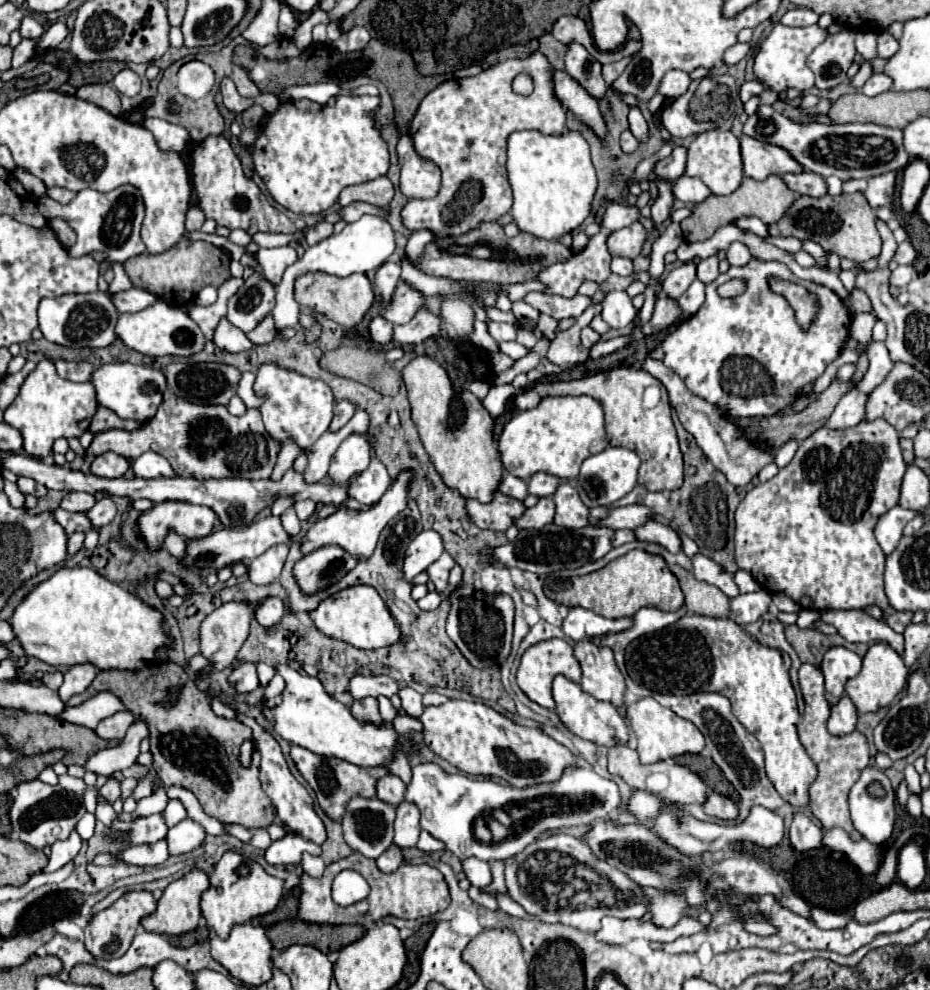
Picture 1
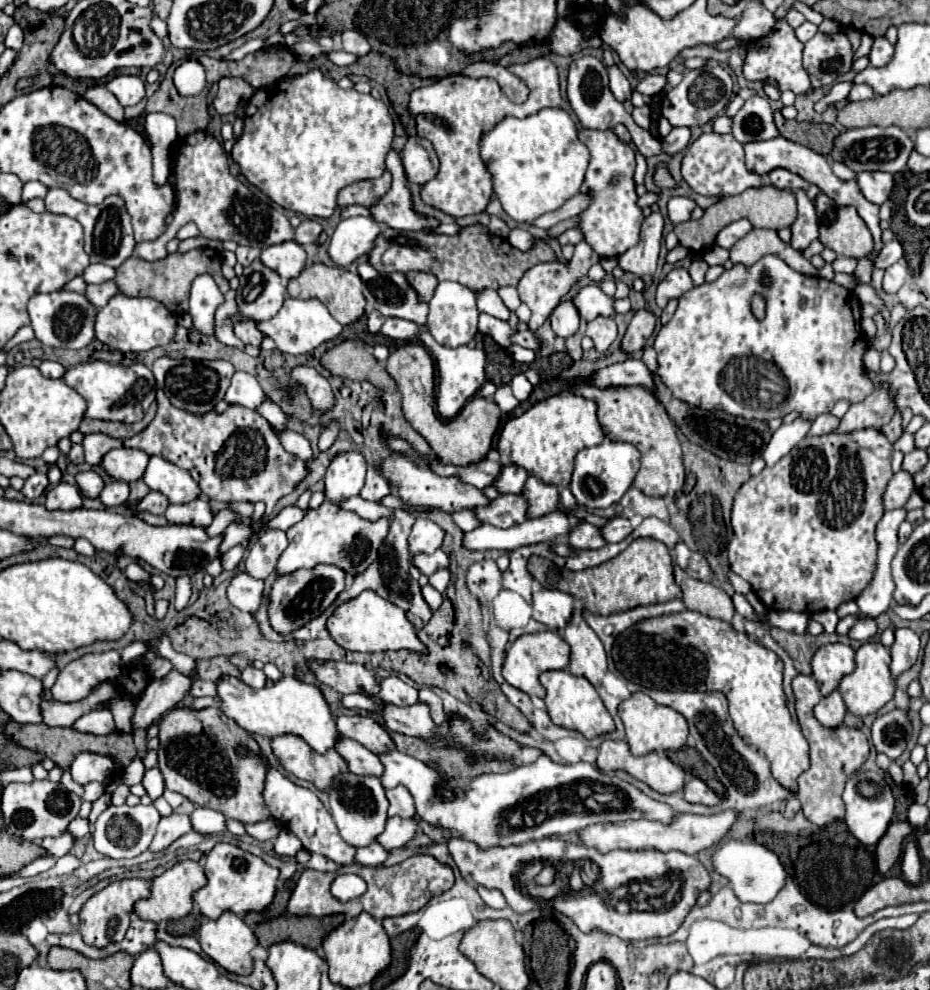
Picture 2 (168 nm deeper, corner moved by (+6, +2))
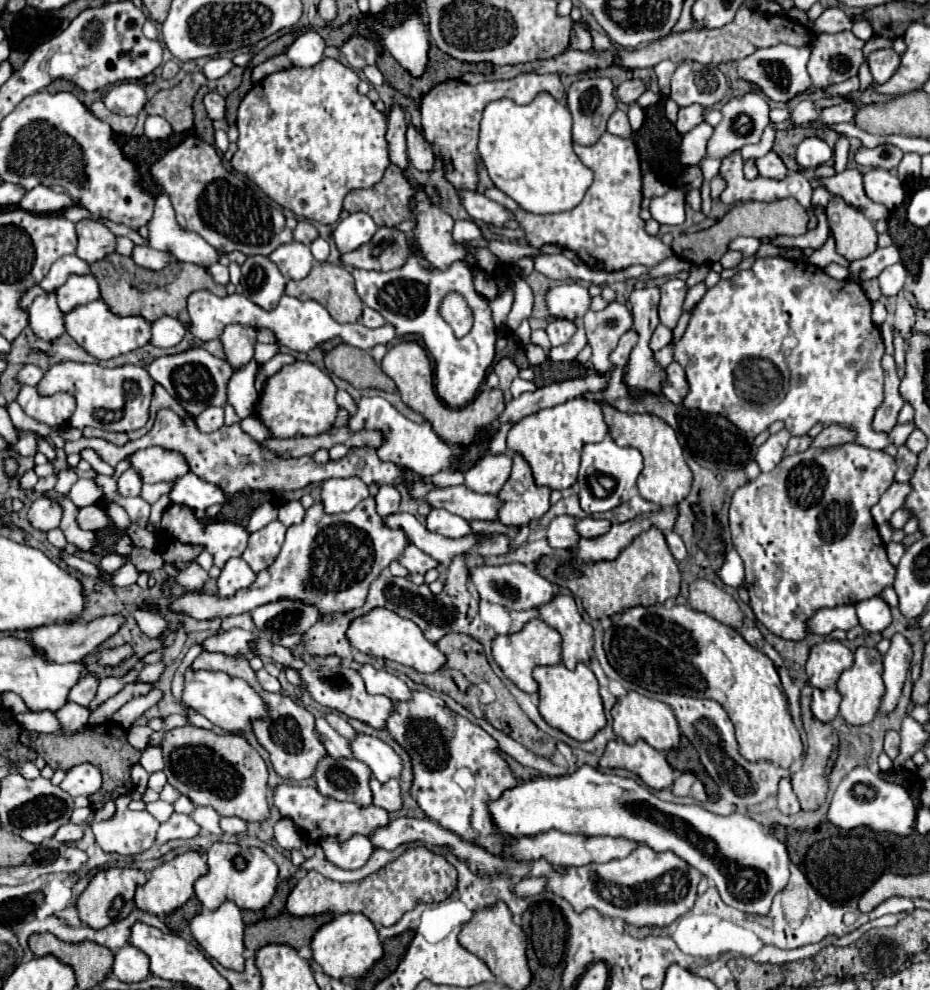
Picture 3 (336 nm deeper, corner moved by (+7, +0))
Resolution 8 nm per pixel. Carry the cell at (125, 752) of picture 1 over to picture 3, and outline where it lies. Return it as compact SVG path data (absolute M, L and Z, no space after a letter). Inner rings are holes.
M84 762L70 768L60 786L70 796L90 796L100 788L100 784L102 784L102 778L98 778L98 768L94 764Z

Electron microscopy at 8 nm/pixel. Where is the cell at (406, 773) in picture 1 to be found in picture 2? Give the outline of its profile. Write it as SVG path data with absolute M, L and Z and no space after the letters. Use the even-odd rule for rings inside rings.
M343 714L343 716L337 716L335 724L343 736L361 742L373 754L379 754L387 748L395 748L387 730L379 722L375 722L371 716Z

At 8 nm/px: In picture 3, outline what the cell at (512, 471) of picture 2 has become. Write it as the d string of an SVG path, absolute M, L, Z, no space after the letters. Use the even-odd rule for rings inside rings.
M488 454L466 472L466 486L478 494L498 494L512 472L508 454Z

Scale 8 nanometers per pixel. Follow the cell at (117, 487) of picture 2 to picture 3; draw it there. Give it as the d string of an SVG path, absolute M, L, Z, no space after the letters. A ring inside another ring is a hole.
M128 468L120 478L118 478L118 494L120 496L138 496L140 494L140 488L142 488L142 482L140 482L140 476Z

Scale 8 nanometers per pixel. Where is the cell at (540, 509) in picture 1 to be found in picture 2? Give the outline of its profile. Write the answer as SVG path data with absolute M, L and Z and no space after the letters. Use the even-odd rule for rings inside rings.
M501 494L491 500L485 508L473 508L479 522L489 522L499 528L509 528L527 520L527 502L523 496Z

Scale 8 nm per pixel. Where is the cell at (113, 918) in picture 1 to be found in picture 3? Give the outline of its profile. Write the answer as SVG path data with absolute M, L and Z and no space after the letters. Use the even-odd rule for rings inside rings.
M110 868L106 872L98 872L90 880L88 888L80 894L78 904L76 904L82 924L86 924L86 926L90 926L94 930L102 930L102 928L106 928L106 926L110 926L114 922L124 920L134 908L136 888L144 886L144 882L146 882L146 874L140 872L140 870L132 870L132 868L124 868L124 870Z

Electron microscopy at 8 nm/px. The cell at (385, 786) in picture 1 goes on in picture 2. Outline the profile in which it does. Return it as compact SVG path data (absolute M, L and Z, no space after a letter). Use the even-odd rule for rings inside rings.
M341 736L341 744L335 744L335 750L347 762L347 766L353 774L381 776L383 766L379 762L379 758L373 752L369 752L365 746L357 744L355 740L349 740L349 738Z

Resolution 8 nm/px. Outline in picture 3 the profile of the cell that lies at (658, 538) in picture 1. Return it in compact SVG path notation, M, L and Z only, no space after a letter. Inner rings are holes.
M582 518L576 522L576 530L580 532L582 538L596 538L596 536L602 536L610 530L612 522L610 520L596 520L596 518Z

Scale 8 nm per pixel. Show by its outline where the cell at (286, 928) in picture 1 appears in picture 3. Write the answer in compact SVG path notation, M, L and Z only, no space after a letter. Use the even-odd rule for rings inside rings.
M280 914L270 920L260 920L256 924L246 926L244 944L246 948L260 950L266 944L288 944L292 948L302 948L312 942L312 936L318 932L320 926L332 920L332 914L320 916L304 916L296 918L290 914Z

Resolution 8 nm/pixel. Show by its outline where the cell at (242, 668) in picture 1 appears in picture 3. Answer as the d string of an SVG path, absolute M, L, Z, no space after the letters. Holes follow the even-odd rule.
M264 668L256 672L256 678L258 678L258 684L260 684L266 692L280 692L280 682L278 682L274 676L270 676Z

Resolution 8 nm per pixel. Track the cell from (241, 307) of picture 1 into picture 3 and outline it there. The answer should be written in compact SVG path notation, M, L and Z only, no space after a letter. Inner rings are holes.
M248 256L242 264L242 288L244 296L250 298L264 310L274 310L286 288L286 278L278 266L266 256Z

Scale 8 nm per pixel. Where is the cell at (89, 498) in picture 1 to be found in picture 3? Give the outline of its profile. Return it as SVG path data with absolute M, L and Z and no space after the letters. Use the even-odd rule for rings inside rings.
M42 496L38 498L30 508L28 508L28 520L36 530L52 530L60 526L62 520L62 506L58 504L56 498L50 496Z

